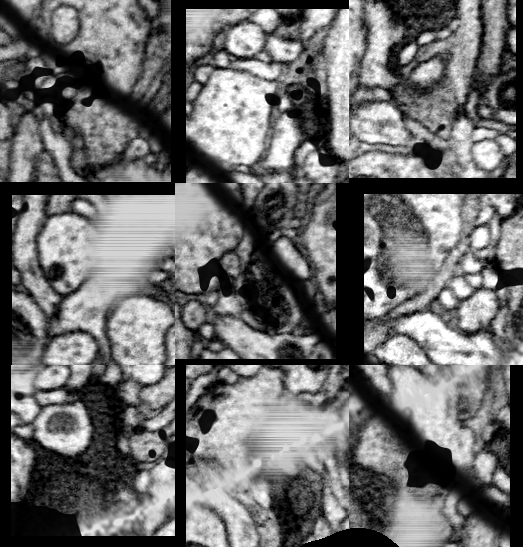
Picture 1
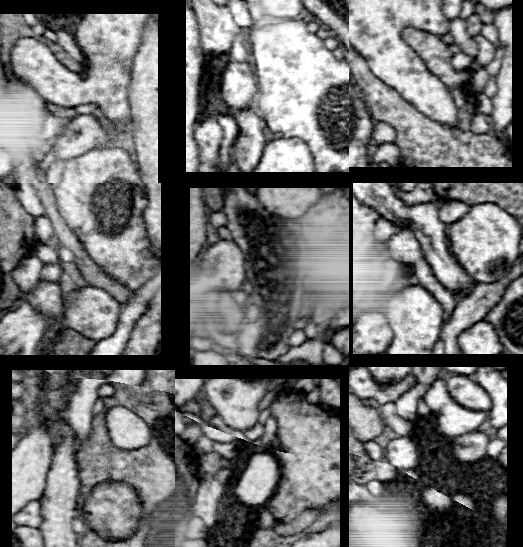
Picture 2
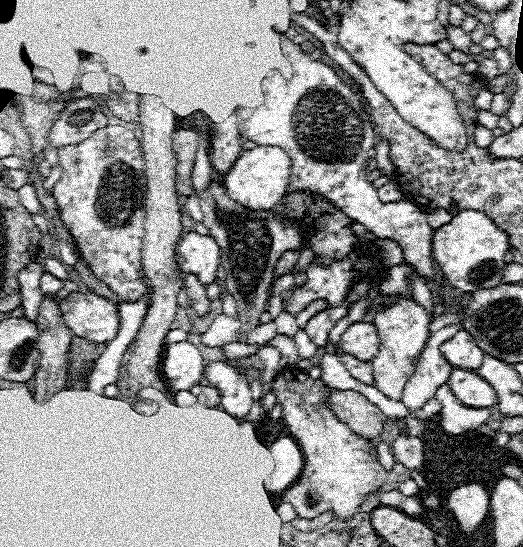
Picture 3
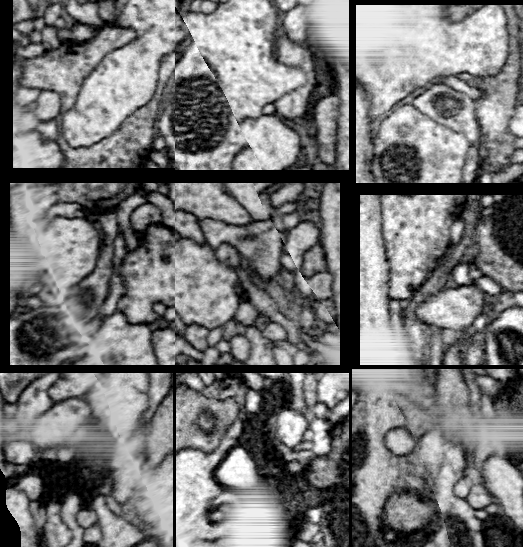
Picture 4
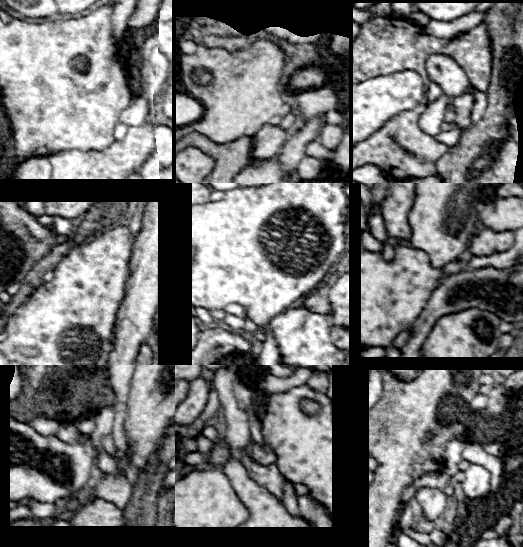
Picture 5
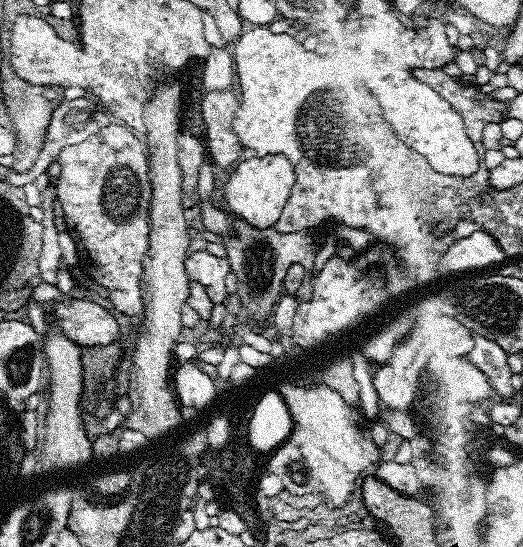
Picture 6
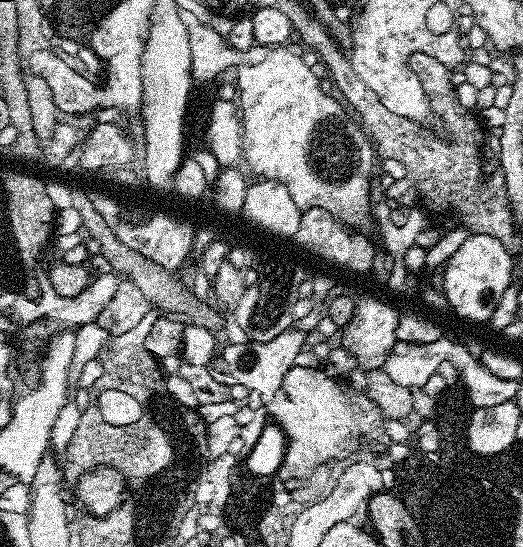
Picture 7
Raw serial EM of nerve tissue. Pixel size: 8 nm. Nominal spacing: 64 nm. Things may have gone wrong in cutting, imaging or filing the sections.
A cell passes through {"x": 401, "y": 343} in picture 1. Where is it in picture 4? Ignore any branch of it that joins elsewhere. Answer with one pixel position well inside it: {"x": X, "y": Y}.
{"x": 456, "y": 309}

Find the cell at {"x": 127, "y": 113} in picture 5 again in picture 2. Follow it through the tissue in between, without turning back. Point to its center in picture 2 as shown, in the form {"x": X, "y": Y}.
{"x": 239, "y": 83}

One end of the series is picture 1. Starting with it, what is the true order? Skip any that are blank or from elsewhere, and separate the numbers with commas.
1, 7, 2, 3, 6, 4, 5

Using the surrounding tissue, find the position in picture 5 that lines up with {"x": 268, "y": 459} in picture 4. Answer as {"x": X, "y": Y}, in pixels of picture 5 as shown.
{"x": 510, "y": 464}

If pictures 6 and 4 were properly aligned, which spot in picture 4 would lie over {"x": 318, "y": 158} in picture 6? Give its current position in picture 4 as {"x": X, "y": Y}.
{"x": 209, "y": 142}

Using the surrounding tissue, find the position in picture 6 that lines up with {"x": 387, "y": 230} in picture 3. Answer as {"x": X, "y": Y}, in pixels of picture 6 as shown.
{"x": 395, "y": 238}

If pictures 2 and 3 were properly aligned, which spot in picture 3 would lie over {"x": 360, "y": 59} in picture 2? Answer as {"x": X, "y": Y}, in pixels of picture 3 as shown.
{"x": 360, "y": 71}

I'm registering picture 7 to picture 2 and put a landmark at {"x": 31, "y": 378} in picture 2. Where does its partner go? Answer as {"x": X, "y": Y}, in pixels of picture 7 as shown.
{"x": 21, "y": 356}

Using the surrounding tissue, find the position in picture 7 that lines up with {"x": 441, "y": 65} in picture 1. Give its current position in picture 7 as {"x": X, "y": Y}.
{"x": 59, "y": 80}

